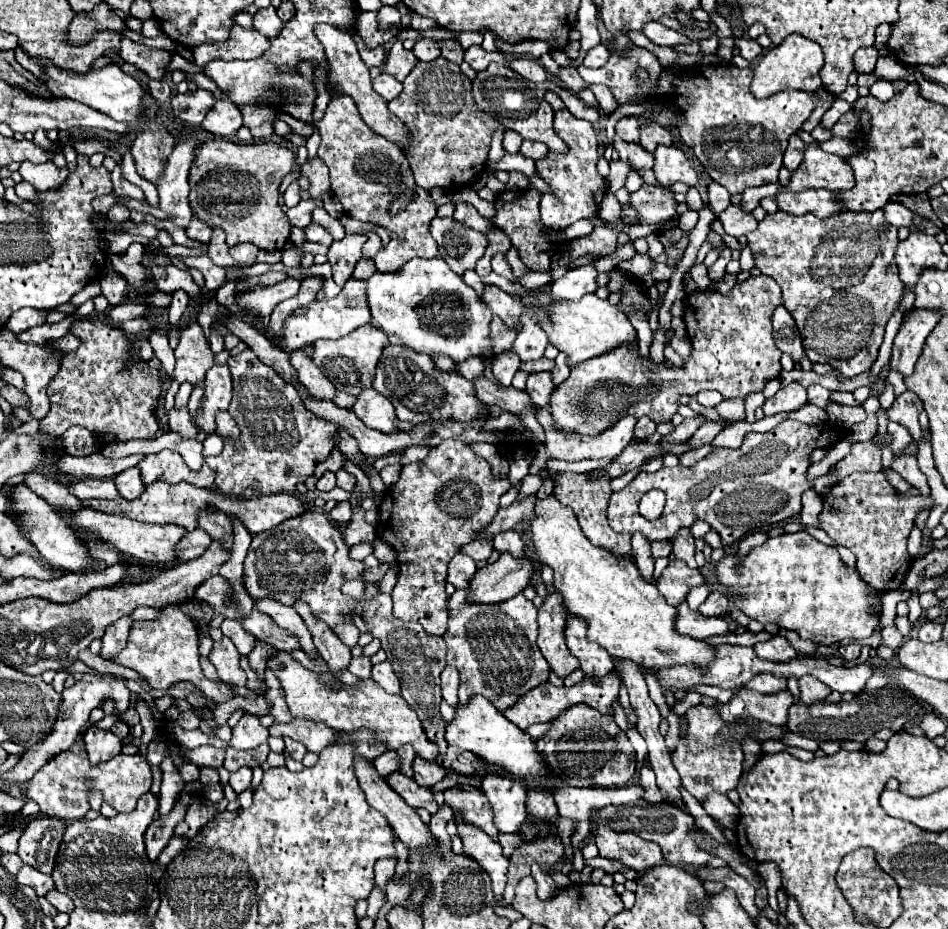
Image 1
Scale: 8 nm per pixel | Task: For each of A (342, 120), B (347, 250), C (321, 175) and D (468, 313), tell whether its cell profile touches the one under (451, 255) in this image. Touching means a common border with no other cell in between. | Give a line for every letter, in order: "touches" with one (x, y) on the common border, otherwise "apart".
A: touches (432, 236)
B: apart
C: apart
D: touches (448, 266)

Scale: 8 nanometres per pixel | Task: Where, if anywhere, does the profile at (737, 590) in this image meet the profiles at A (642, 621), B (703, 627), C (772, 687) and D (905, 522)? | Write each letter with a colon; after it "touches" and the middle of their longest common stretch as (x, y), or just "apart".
A: apart
B: apart
C: apart
D: touches (867, 581)

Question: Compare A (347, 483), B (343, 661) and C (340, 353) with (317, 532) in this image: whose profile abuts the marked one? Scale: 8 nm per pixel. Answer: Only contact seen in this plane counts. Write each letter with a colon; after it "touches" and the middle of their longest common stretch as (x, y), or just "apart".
A: apart
B: touches (315, 615)
C: apart

